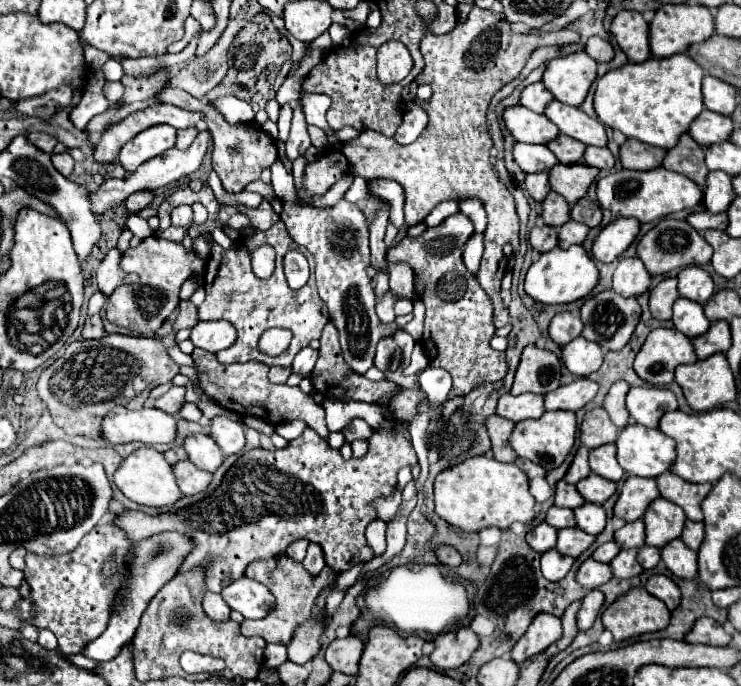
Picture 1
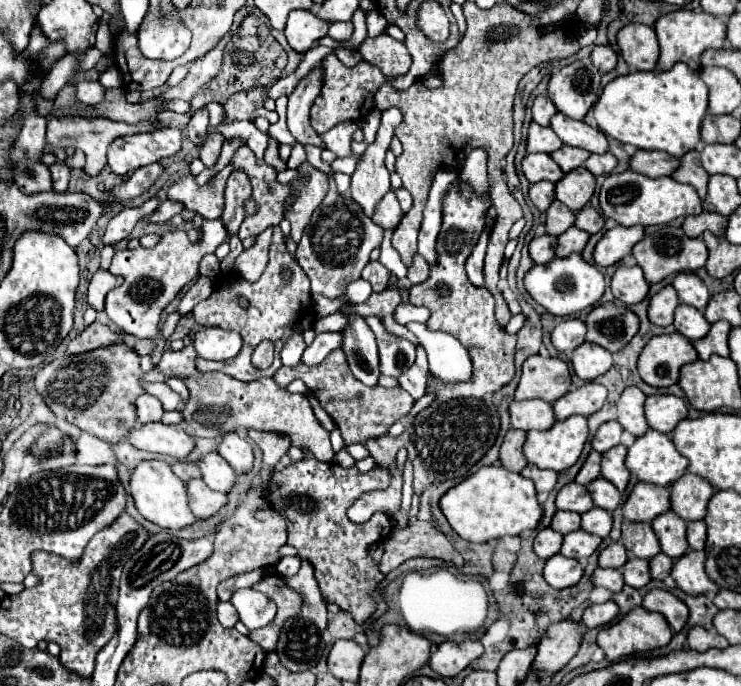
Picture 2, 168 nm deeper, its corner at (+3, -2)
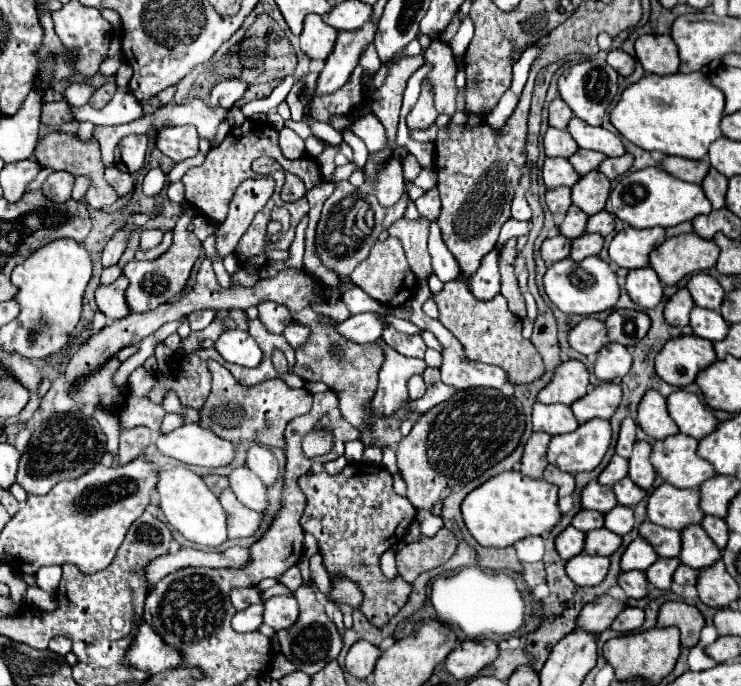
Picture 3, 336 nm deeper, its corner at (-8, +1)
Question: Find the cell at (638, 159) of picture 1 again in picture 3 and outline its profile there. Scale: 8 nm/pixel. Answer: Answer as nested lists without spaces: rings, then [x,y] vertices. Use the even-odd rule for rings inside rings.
[[[664,157],[662,159],[662,169],[666,169],[668,173],[672,173],[674,177],[688,181],[688,183],[696,183],[700,185],[710,169],[710,161],[702,159],[702,161],[690,161],[684,157]]]

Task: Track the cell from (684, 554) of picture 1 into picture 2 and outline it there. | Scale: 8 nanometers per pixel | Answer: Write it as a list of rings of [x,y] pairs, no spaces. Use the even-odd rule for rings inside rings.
[[[687,550],[687,554],[683,554],[673,562],[671,576],[685,594],[705,594],[709,590],[717,592],[715,582],[711,582],[709,576],[705,574],[703,562],[705,562],[705,552],[695,552],[695,550]]]

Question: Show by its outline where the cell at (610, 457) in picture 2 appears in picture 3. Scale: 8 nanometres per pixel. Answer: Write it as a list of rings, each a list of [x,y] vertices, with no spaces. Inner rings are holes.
[[[638,441],[634,445],[634,453],[630,459],[630,479],[634,483],[638,483],[642,489],[650,489],[654,479],[656,479],[656,471],[652,469],[650,463],[650,453],[652,453],[652,445],[648,441]]]

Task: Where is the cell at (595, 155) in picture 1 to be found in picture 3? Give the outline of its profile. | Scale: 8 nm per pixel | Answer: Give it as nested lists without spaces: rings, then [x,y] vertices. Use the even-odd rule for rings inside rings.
[[[624,153],[622,157],[606,157],[600,163],[600,171],[612,181],[612,179],[628,173],[628,169],[632,167],[632,161],[634,161],[634,157],[630,153]]]

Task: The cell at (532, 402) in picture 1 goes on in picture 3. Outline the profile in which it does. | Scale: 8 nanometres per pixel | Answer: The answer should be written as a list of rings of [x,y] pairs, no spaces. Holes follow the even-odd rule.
[[[536,403],[532,411],[532,423],[534,423],[534,431],[544,431],[550,435],[572,433],[578,427],[578,421],[572,415],[572,409],[560,403],[554,403],[554,405]]]

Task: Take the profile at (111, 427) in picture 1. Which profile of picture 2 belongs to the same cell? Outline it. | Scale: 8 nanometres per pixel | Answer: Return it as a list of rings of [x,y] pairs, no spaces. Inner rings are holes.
[[[149,422],[135,426],[127,434],[127,442],[139,450],[173,456],[175,460],[185,458],[195,446],[193,438],[181,426],[167,426],[163,422]]]

